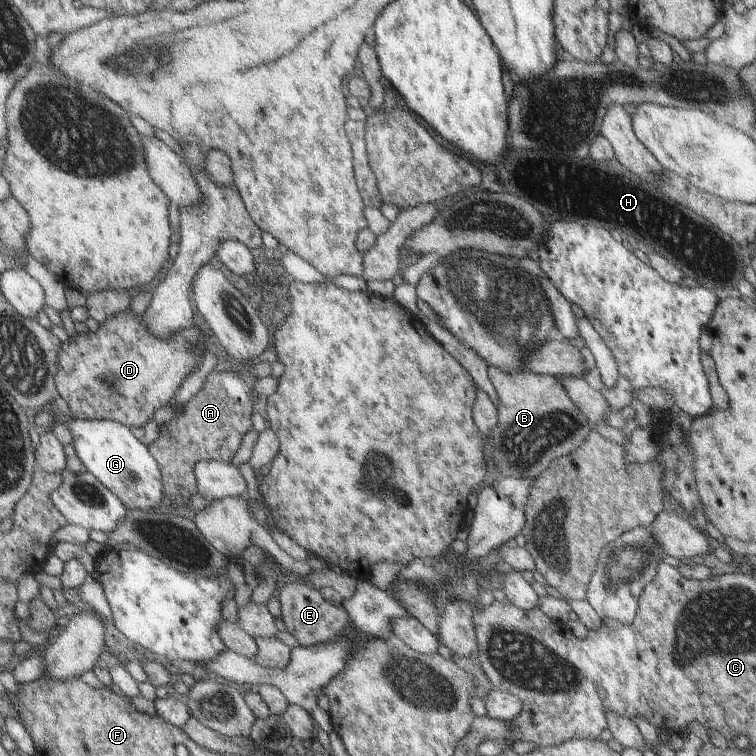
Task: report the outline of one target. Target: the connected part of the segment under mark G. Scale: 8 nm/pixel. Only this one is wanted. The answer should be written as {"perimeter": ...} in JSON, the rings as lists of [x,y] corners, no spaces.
{"perimeter":[[[69,414],[66,422],[72,435],[72,445],[87,467],[89,473],[102,482],[111,492],[114,492],[128,509],[157,509],[161,506],[164,495],[164,478],[160,463],[152,453],[151,448],[143,444],[137,435],[122,422],[111,419],[82,419]]]}

